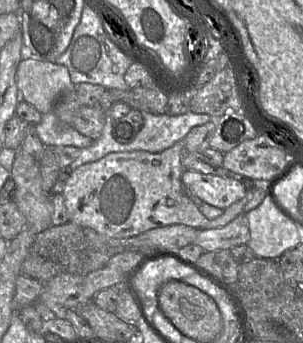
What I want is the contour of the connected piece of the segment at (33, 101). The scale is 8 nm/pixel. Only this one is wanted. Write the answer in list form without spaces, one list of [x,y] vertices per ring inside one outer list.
[[[31,57],[22,59],[18,66],[17,87],[20,100],[44,114],[53,111],[60,96],[75,85],[65,66]]]

